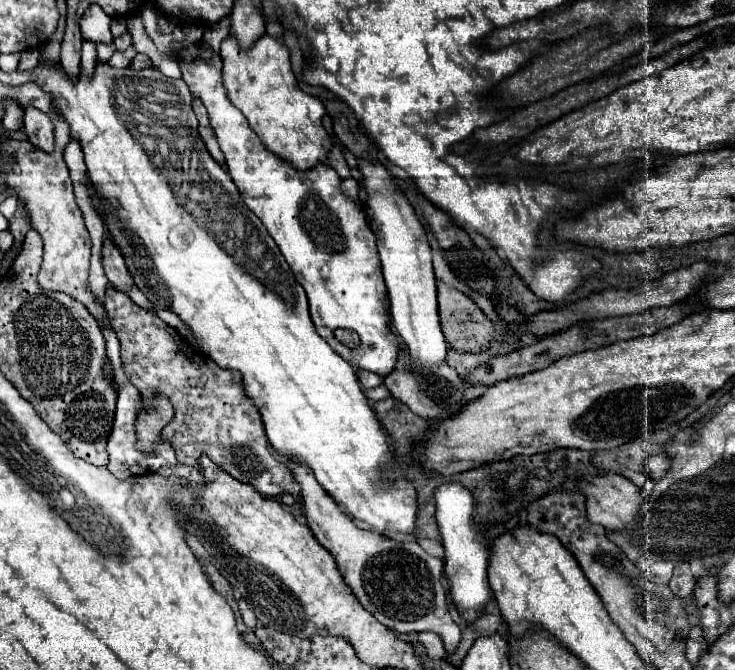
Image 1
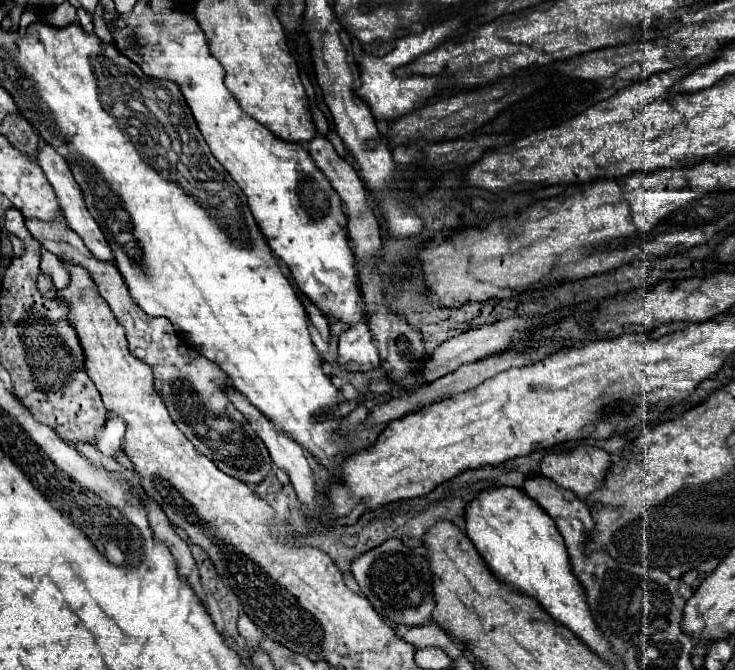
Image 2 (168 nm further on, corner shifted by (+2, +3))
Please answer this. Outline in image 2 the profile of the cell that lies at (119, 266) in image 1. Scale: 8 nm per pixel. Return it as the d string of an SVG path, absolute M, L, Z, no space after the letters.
M40 142L40 144L38 144L38 150L36 150L36 162L38 162L40 168L46 172L46 178L50 180L52 188L58 192L58 202L62 204L62 212L64 212L64 216L66 216L68 226L84 240L86 248L88 248L98 260L102 260L102 262L114 262L114 254L112 254L108 242L104 240L104 234L100 232L100 226L98 226L98 224L94 222L94 218L90 216L90 212L88 212L88 208L86 208L86 204L84 204L84 198L82 198L80 186L78 186L78 182L74 180L70 168L68 168L68 162L64 160L64 156L60 156L52 144Z

